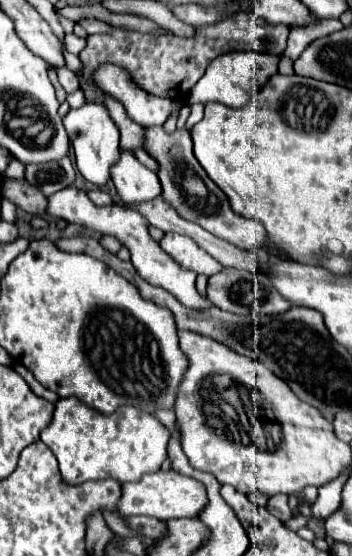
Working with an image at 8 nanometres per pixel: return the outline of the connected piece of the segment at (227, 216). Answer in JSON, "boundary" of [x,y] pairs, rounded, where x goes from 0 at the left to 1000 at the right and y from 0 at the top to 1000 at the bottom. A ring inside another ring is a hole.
{"boundary":[[[415,228],[403,268],[449,293],[443,315],[460,333],[460,358],[483,372],[494,372],[517,394],[540,394],[540,397],[563,401],[602,423],[614,423],[670,444],[688,444],[705,451],[744,448],[744,441],[756,437],[756,415],[750,415],[744,401],[722,401],[722,394],[716,397],[688,394],[682,387],[670,390],[653,379],[642,351],[631,351],[631,344],[619,344],[619,336],[608,336],[602,322],[585,315],[574,297],[551,282],[545,246],[540,246],[534,232],[500,232],[494,239],[472,239],[466,228]]]}

